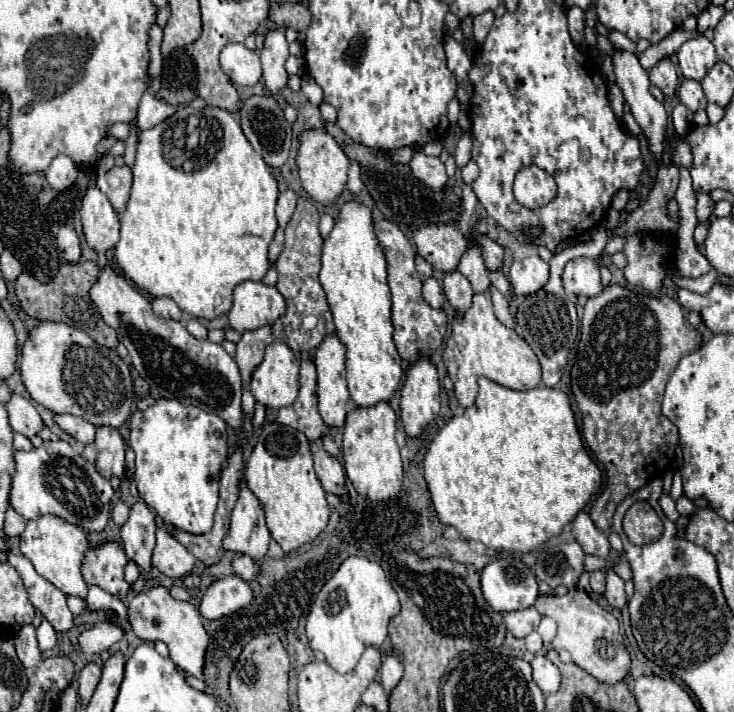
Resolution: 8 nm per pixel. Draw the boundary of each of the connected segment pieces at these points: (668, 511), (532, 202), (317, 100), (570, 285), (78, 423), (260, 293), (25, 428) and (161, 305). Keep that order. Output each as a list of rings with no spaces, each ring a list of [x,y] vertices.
[[[663,495],[663,497],[659,499],[659,505],[661,505],[663,513],[665,513],[671,521],[677,521],[677,519],[679,519],[679,513],[677,513],[677,509],[675,509],[675,501],[673,501],[669,495]]]
[[[531,165],[517,173],[513,191],[515,191],[515,199],[521,205],[535,209],[549,203],[555,197],[555,181],[549,173]]]
[[[305,75],[305,77],[303,77],[301,91],[307,95],[307,99],[309,99],[309,103],[311,103],[313,107],[319,107],[319,105],[323,103],[323,91],[321,91],[321,87],[313,81],[311,75]]]
[[[577,257],[565,265],[563,287],[569,295],[595,297],[601,293],[601,277],[595,259]]]
[[[53,415],[53,421],[65,431],[69,433],[71,437],[75,437],[77,441],[81,443],[91,443],[95,439],[95,425],[87,423],[85,419],[81,417],[75,417],[75,415]]]
[[[243,281],[233,291],[233,307],[229,323],[235,331],[253,331],[263,325],[273,325],[285,313],[285,297],[277,287]]]
[[[13,393],[11,399],[5,403],[5,407],[9,411],[9,423],[11,423],[13,431],[17,431],[25,437],[33,437],[41,431],[43,421],[29,399]]]
[[[161,297],[161,299],[153,299],[151,301],[153,313],[163,317],[163,319],[173,319],[173,321],[181,321],[183,319],[183,311],[177,307],[177,303],[169,297]]]

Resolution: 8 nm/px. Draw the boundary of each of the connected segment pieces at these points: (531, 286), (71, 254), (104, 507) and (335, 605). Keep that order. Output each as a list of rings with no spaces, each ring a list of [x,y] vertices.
[[[531,255],[523,261],[513,261],[509,271],[509,281],[513,285],[515,295],[527,297],[539,291],[549,279],[549,265],[539,257]]]
[[[61,225],[57,233],[57,247],[67,263],[77,263],[81,257],[81,241],[71,225]]]
[[[45,441],[31,451],[15,451],[15,473],[11,479],[11,507],[23,519],[59,515],[87,531],[103,531],[109,519],[113,487],[95,465],[85,461],[67,441]]]
[[[349,557],[313,601],[307,617],[309,645],[323,653],[335,671],[347,673],[357,665],[365,647],[379,647],[387,639],[387,625],[391,617],[399,615],[399,609],[399,597],[383,569],[367,557]]]

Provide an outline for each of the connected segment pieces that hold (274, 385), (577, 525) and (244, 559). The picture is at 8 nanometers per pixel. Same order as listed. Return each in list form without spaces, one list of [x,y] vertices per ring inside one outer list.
[[[285,343],[267,345],[265,359],[253,373],[251,393],[267,409],[293,405],[299,393],[299,357]]]
[[[579,511],[577,517],[571,521],[571,529],[573,529],[573,537],[579,541],[579,545],[583,547],[585,553],[593,553],[599,557],[607,557],[609,553],[609,541],[607,541],[607,533],[599,531],[591,517],[585,511]]]
[[[237,555],[237,557],[233,557],[233,561],[231,561],[231,569],[233,569],[233,573],[237,575],[237,577],[243,577],[245,581],[251,581],[255,575],[257,575],[257,563],[251,559],[251,557],[247,557],[247,555]]]

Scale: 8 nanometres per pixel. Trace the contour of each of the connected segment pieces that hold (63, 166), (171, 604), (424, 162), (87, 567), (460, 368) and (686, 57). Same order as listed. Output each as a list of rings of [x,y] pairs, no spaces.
[[[57,155],[49,169],[45,171],[45,179],[47,179],[47,185],[55,191],[63,191],[67,187],[71,187],[77,179],[77,165],[71,161],[71,157],[67,155]]]
[[[153,585],[153,587],[137,593],[129,601],[127,617],[133,627],[133,633],[141,641],[151,641],[151,643],[163,641],[169,647],[171,661],[175,661],[175,665],[179,665],[181,669],[185,669],[187,673],[191,673],[199,679],[203,677],[203,657],[205,657],[209,637],[201,625],[201,615],[193,607],[193,603],[173,599],[169,593],[169,587],[165,587],[165,585]]]
[[[423,151],[413,153],[409,167],[415,173],[415,177],[421,179],[431,189],[443,189],[449,179],[445,173],[445,165],[439,161],[439,157],[429,157]]]
[[[105,541],[97,547],[89,547],[81,563],[81,575],[85,583],[97,585],[117,599],[123,599],[131,585],[123,577],[127,555],[117,541]]]
[[[479,293],[473,297],[471,309],[461,321],[453,321],[451,337],[443,351],[443,363],[453,379],[455,395],[461,407],[471,407],[477,397],[477,379],[487,377],[509,389],[535,389],[541,383],[541,369],[533,349],[515,333],[501,325],[493,313],[491,293]]]
[[[697,37],[697,39],[685,41],[681,45],[681,49],[677,51],[677,59],[679,59],[683,77],[695,79],[695,81],[701,81],[705,77],[705,73],[717,63],[715,47],[707,37]]]

